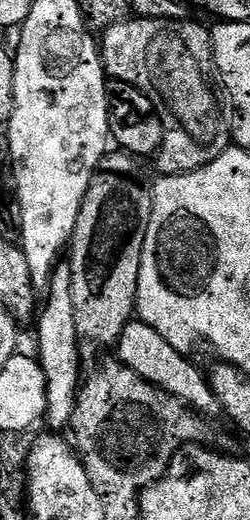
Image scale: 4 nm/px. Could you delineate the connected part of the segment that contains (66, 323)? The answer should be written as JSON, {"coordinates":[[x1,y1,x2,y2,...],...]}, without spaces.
{"coordinates":[[61,261,50,276,46,288,46,304,42,308,38,320,38,352,39,364,44,370,46,382,46,414,51,431,60,432,71,425,77,404,77,391,80,387,80,354,78,344,80,337,76,330,75,310,72,303,71,266,69,261]]}

